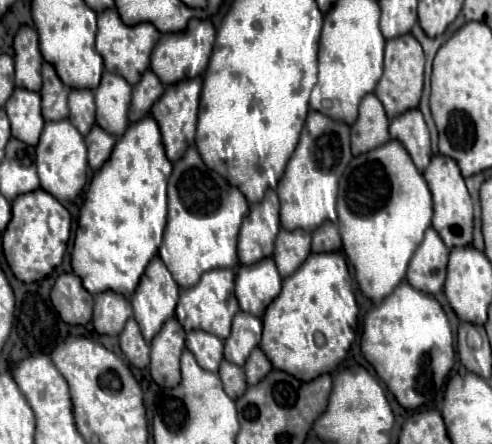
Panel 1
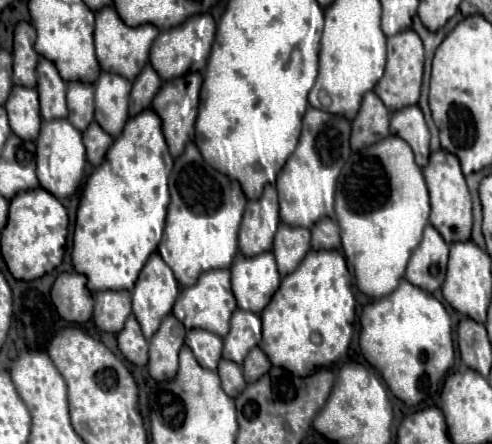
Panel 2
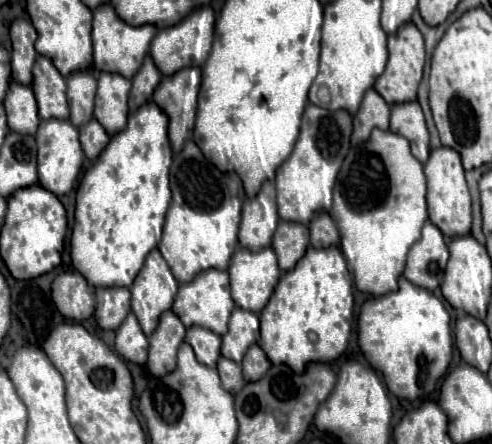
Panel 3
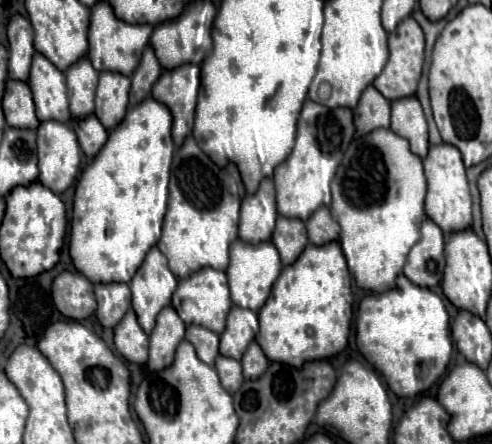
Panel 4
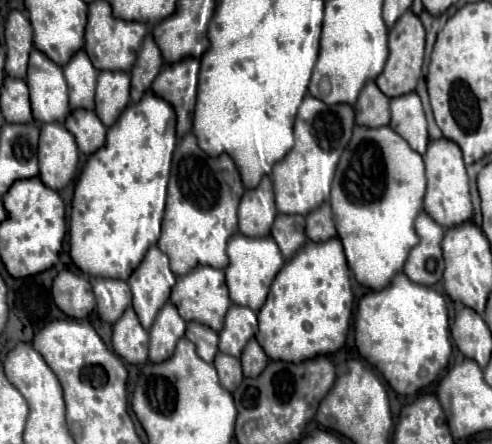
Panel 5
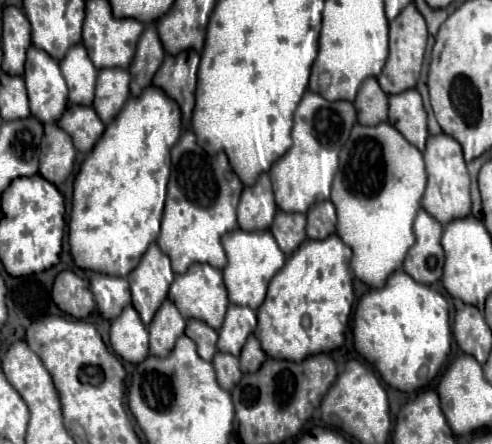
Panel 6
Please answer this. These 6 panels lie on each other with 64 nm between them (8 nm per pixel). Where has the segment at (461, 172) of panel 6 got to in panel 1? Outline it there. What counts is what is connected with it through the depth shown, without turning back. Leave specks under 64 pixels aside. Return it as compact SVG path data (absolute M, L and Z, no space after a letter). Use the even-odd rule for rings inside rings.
M434 156L430 166L424 170L424 180L430 188L432 202L434 202L432 228L440 234L442 242L448 248L472 244L472 200L466 190L466 184L464 184L458 164L446 156Z

